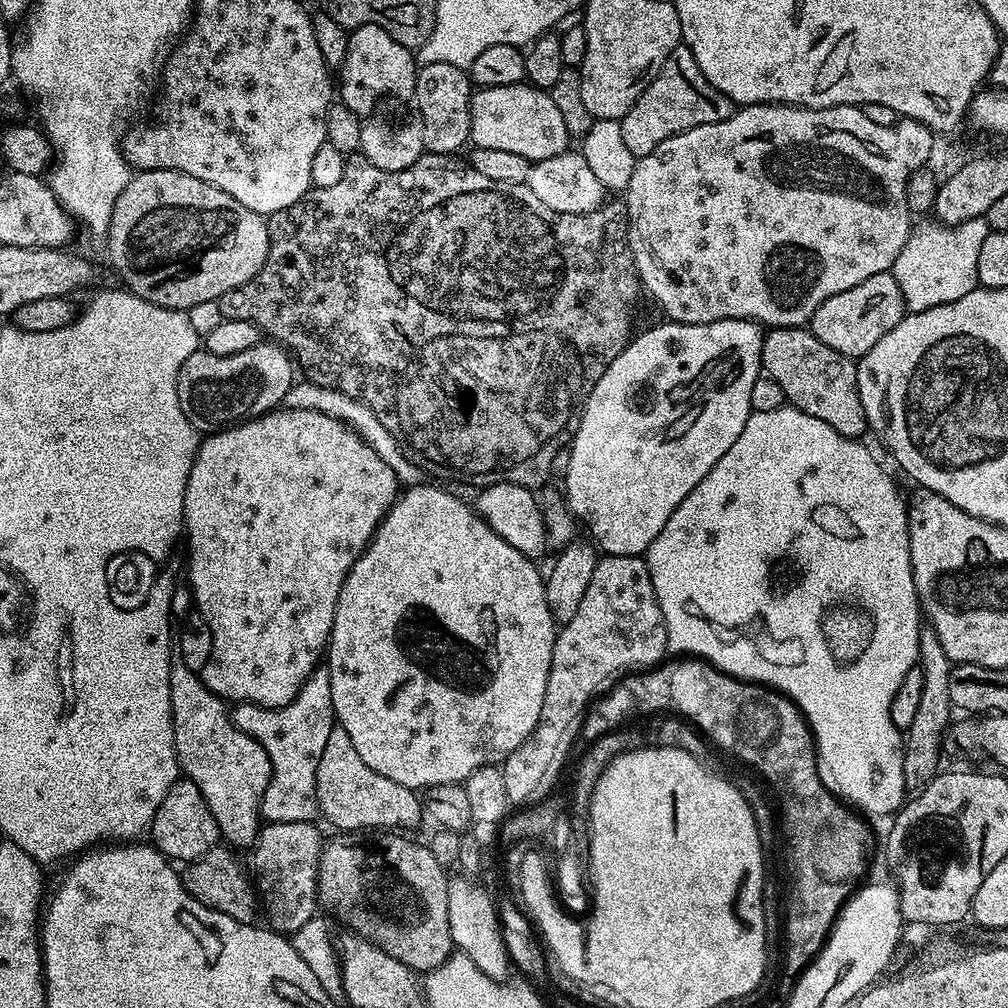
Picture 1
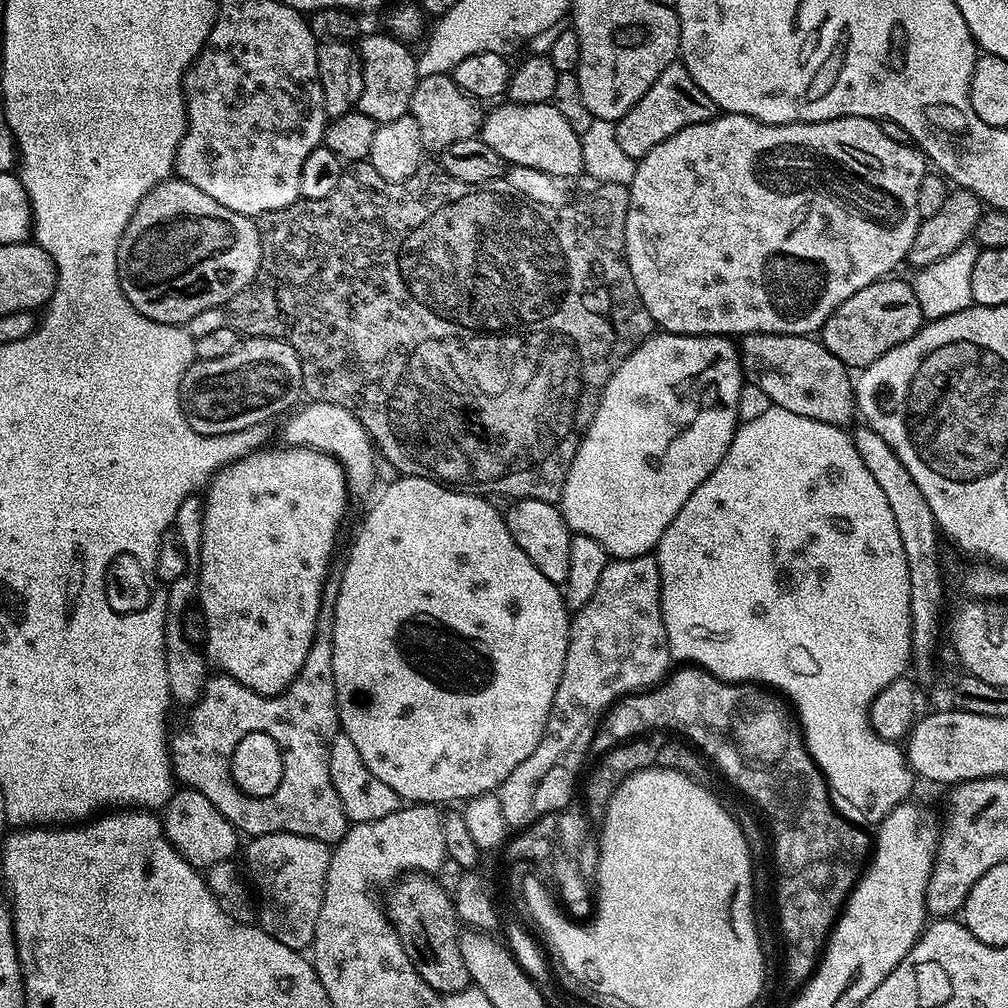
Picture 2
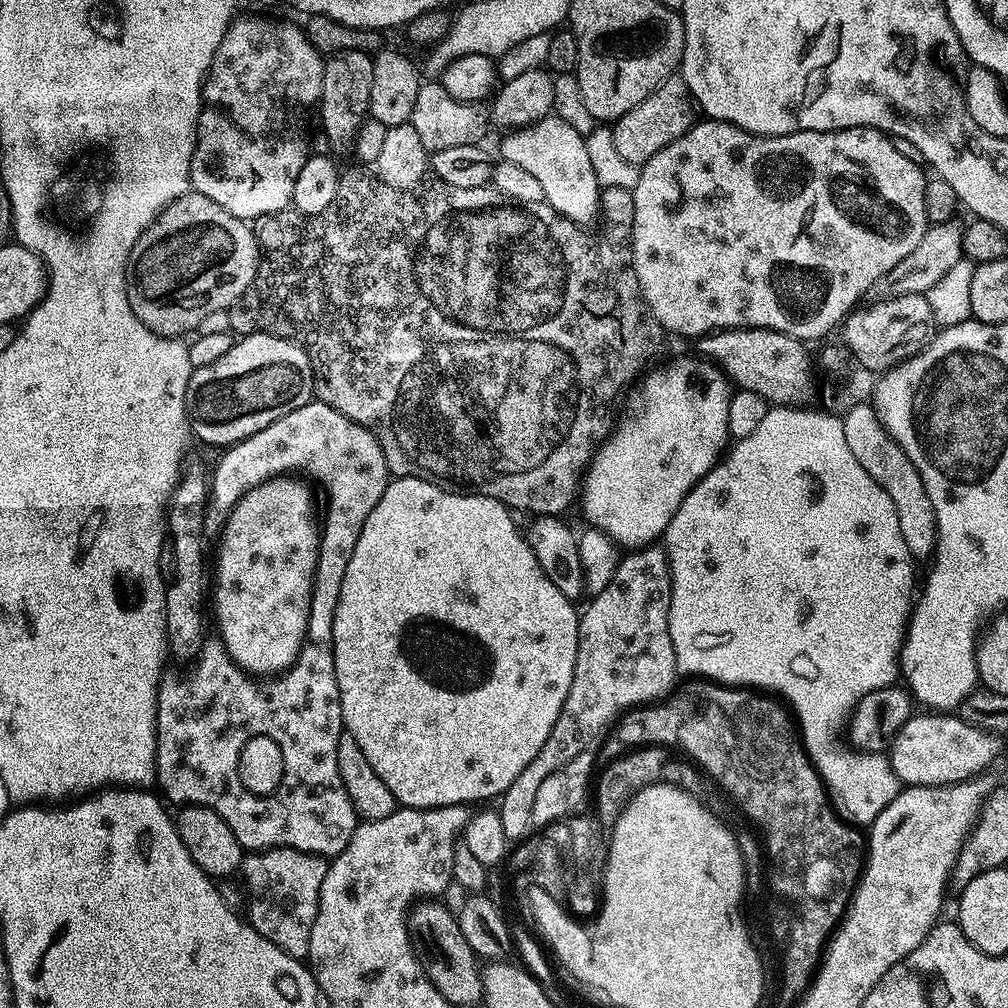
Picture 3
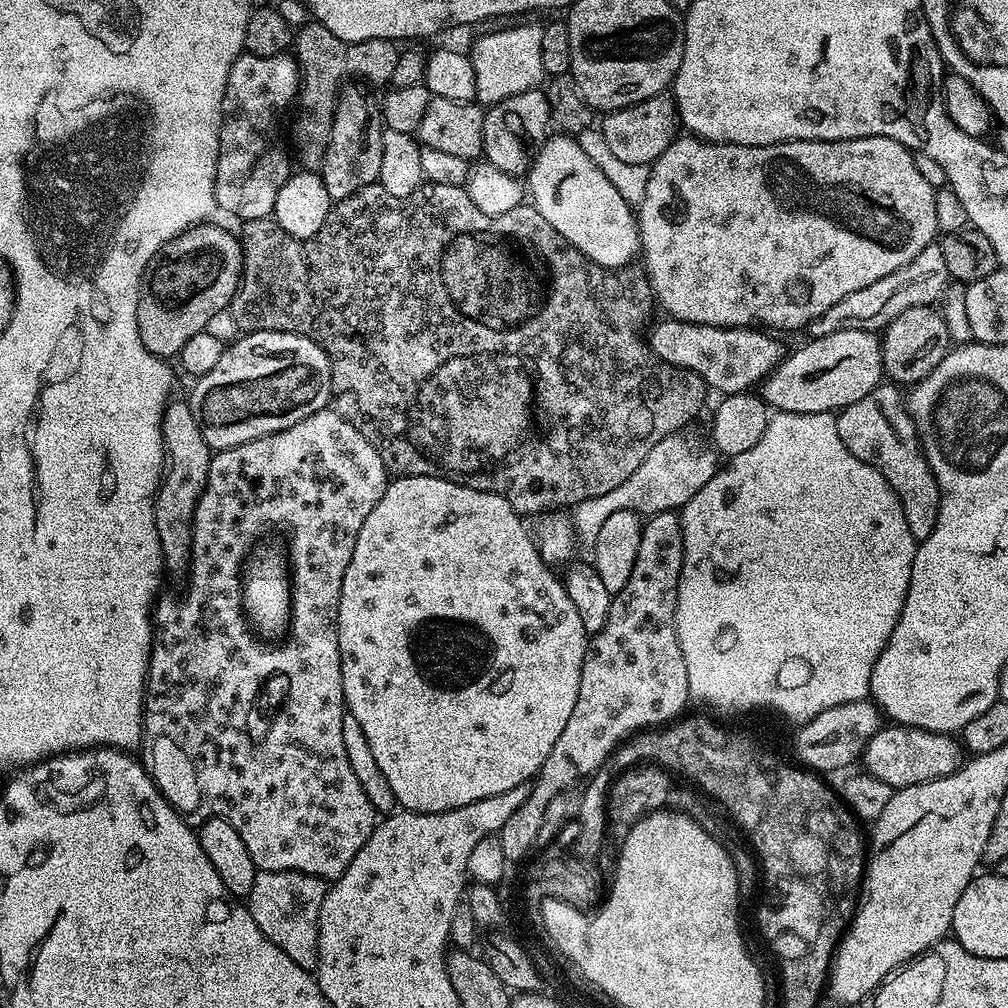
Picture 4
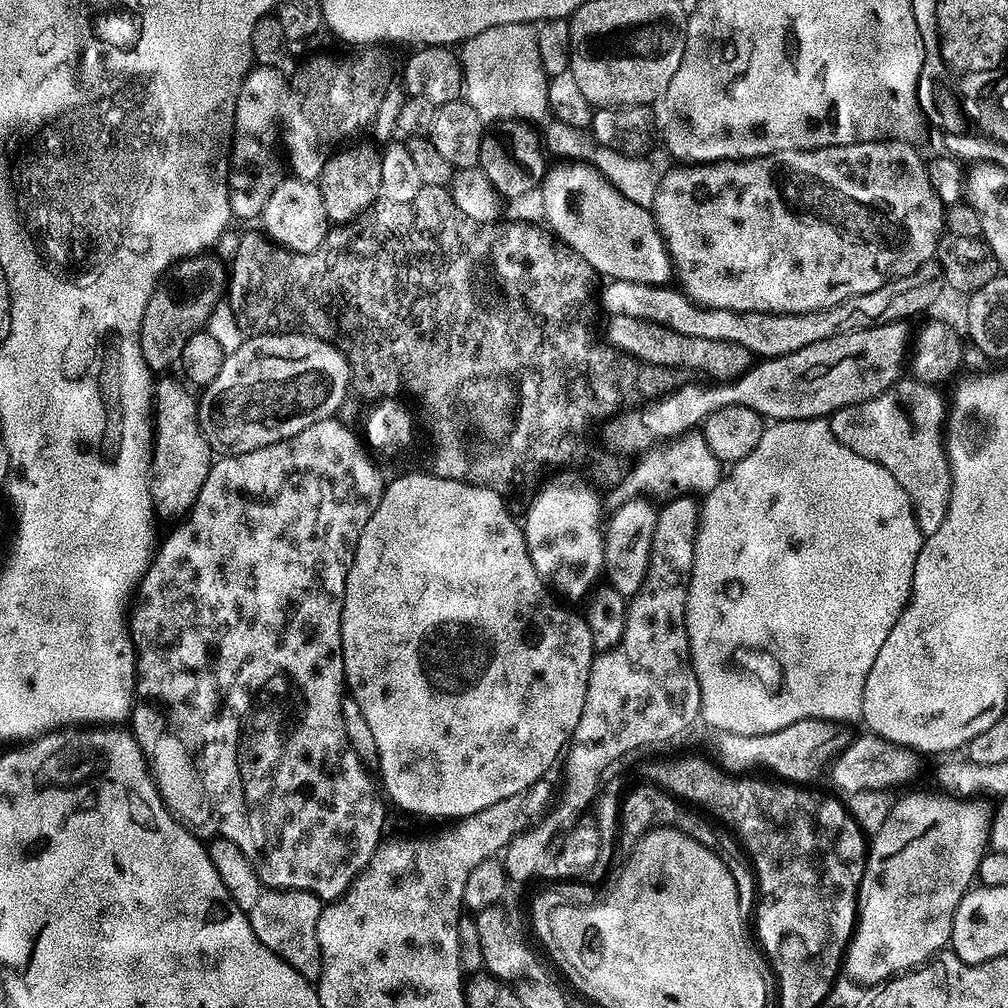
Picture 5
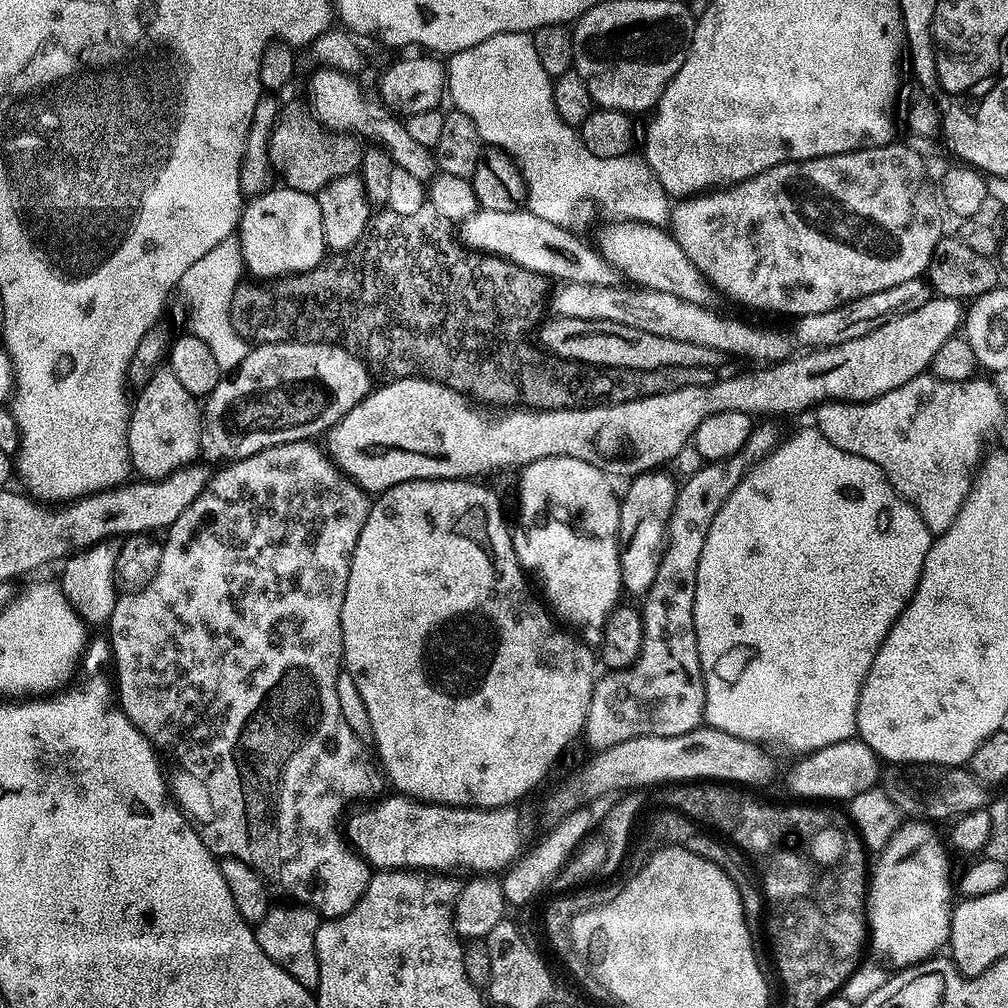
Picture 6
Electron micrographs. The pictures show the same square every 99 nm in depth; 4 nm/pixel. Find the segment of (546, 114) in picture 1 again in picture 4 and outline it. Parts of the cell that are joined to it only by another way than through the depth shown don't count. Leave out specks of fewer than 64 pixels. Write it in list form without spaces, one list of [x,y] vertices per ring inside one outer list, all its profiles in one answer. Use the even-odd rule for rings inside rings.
[[[568,134],[549,135],[544,144],[541,145],[532,159],[532,166],[526,173],[526,188],[530,193],[530,203],[533,208],[578,249],[588,260],[592,260],[598,266],[609,270],[621,270],[632,259],[641,255],[640,225],[637,213],[633,205],[629,204],[618,190],[614,190],[614,182],[606,178],[606,174],[590,158],[587,147],[579,144],[579,139]]]

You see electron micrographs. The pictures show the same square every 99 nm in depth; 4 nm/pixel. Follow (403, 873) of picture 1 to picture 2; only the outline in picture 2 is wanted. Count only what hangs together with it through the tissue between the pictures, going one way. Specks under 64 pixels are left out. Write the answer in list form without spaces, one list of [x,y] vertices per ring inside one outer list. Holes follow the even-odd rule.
[[[409,872],[400,877],[386,892],[386,911],[388,921],[394,926],[394,930],[400,936],[402,946],[414,962],[414,970],[422,974],[422,978],[434,991],[441,994],[461,992],[469,987],[466,962],[462,962],[462,950],[460,949],[461,925],[458,923],[453,897],[439,884],[437,877],[423,872]]]

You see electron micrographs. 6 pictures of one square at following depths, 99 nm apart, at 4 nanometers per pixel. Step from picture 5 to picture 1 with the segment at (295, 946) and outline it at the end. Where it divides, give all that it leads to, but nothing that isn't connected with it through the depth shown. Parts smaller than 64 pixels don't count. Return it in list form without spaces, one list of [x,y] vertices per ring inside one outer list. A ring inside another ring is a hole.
[[[312,822],[265,823],[250,849],[250,876],[258,893],[262,912],[268,915],[272,931],[291,934],[310,922],[318,912],[316,887],[320,856],[324,853],[325,837],[320,837]]]

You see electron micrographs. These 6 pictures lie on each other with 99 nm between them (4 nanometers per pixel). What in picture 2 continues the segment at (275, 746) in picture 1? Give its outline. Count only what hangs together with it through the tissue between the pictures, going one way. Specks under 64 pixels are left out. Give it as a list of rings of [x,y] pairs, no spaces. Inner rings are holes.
[[[330,578],[324,583],[324,597],[320,607],[320,617],[316,627],[316,637],[310,646],[310,654],[306,654],[306,662],[302,670],[290,682],[286,691],[276,696],[263,696],[238,682],[233,676],[223,674],[209,675],[204,681],[204,688],[195,704],[187,709],[188,717],[180,729],[170,736],[170,755],[172,757],[172,775],[183,787],[193,788],[199,792],[212,788],[233,787],[232,755],[236,744],[246,734],[261,732],[270,734],[274,742],[282,750],[282,782],[278,782],[278,790],[269,796],[212,796],[214,806],[236,827],[237,833],[251,838],[262,834],[302,834],[306,838],[321,840],[322,843],[335,846],[347,834],[350,821],[346,810],[342,810],[342,798],[338,798],[338,790],[334,790],[334,782],[330,778],[330,746],[334,742],[340,728],[340,715],[336,709],[336,687],[334,686],[334,642],[332,641],[332,615],[340,589],[339,579]]]

